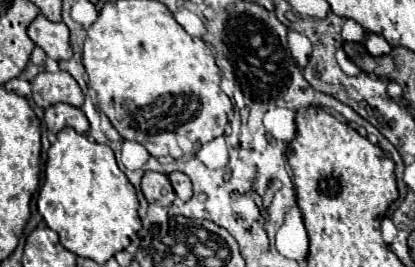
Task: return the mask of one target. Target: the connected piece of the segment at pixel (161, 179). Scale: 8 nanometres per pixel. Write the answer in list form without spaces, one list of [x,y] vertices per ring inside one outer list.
[[[154,171],[144,173],[144,177],[142,177],[142,193],[144,193],[148,203],[162,205],[162,207],[172,205],[172,201],[176,199],[176,193],[174,193],[168,177],[162,175],[162,173],[154,173]]]

